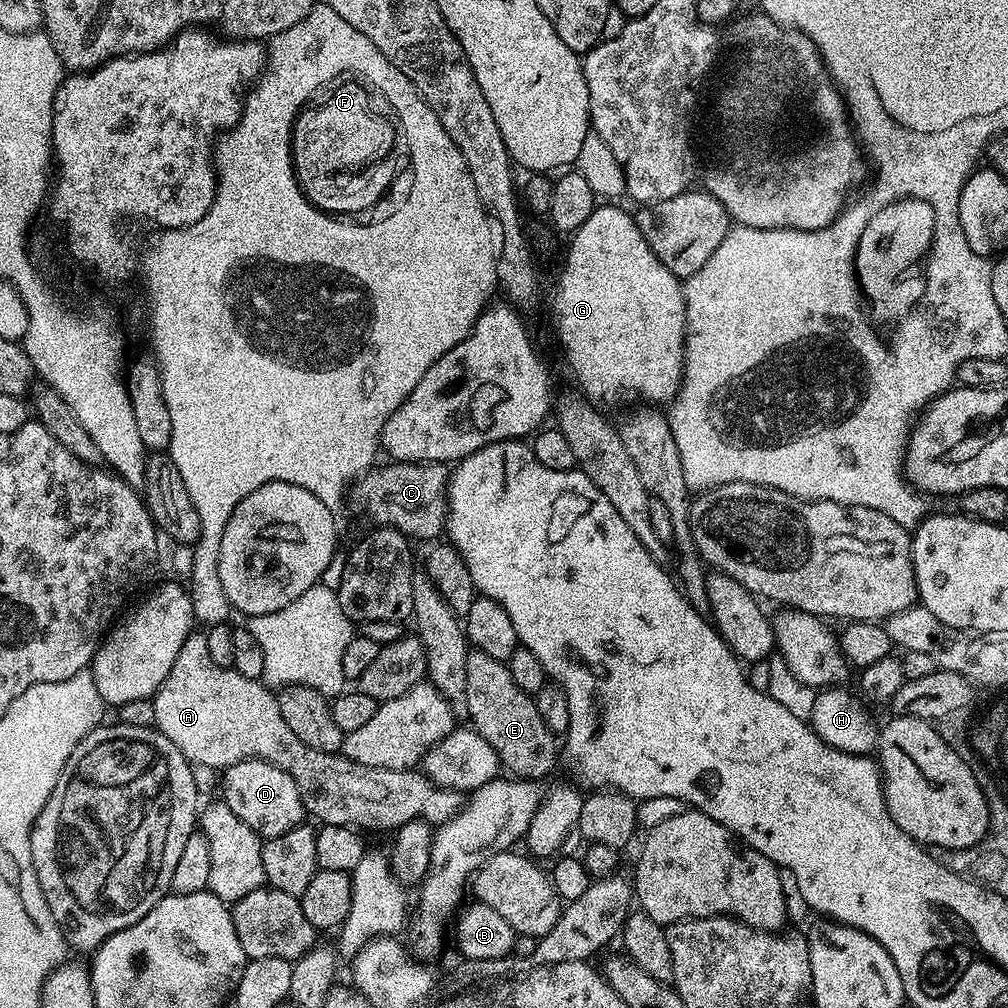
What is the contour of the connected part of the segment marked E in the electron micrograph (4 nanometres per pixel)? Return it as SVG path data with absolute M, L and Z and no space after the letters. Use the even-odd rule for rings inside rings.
M475 650L469 651L466 658L466 698L464 701L468 707L467 719L472 719L471 727L482 738L486 738L490 746L494 746L501 765L507 771L509 768L512 771L509 773L513 777L540 782L543 781L543 776L548 776L555 770L556 748L558 752L557 737L546 726L542 714L538 714L535 699L529 693L518 690L514 678L510 678L510 670L505 661L490 658L490 654L482 654Z

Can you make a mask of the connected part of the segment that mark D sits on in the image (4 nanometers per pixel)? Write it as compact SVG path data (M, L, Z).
M243 760L223 769L222 776L223 802L259 837L286 834L286 830L297 828L305 819L304 803L298 794L298 786L294 786L294 778L278 770L278 766L264 760Z

